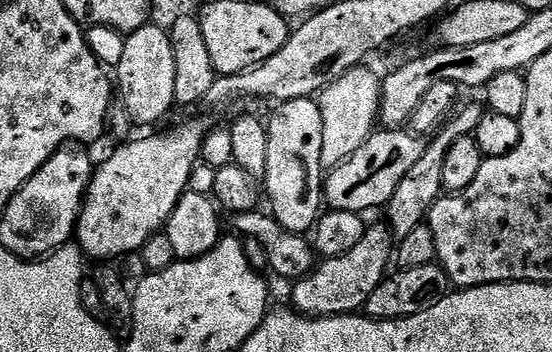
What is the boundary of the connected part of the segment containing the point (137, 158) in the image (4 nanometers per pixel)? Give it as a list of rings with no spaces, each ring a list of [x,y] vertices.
[[[186,122],[167,134],[154,134],[151,138],[135,137],[119,145],[122,147],[99,170],[97,167],[93,171],[76,227],[76,245],[87,259],[114,260],[110,258],[122,258],[125,254],[137,255],[142,245],[165,227],[172,216],[172,208],[176,208],[182,195],[187,193],[190,173],[194,165],[199,165],[202,141],[206,139],[207,133],[208,126],[204,123]]]

